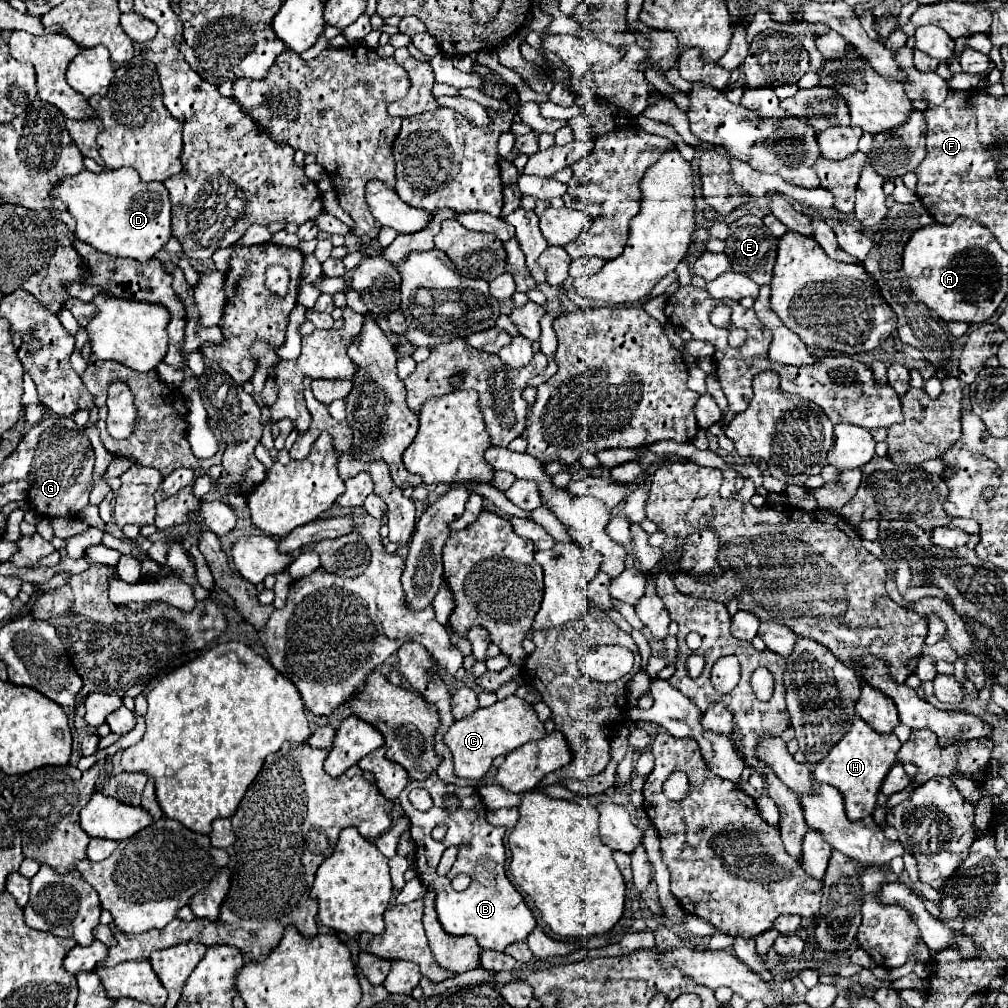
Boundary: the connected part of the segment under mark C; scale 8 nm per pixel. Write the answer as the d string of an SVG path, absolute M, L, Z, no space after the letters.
M509 695L507 699L497 701L491 707L477 709L469 717L455 721L451 729L445 733L443 741L453 753L455 775L463 779L481 779L491 769L495 757L507 755L529 741L541 739L543 735L545 735L545 725L537 719L533 705L529 705L525 699Z

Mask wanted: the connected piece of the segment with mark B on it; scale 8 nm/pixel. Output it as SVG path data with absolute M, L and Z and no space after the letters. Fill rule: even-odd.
M433 773L425 781L409 781L409 785L399 795L399 803L401 803L403 811L407 813L407 817L411 819L411 837L417 845L417 849L415 849L417 873L419 873L419 879L425 885L431 885L435 891L435 911L437 911L437 919L439 919L441 927L455 937L473 935L479 941L481 949L491 949L491 951L505 951L507 945L525 941L531 935L531 931L535 929L537 921L535 921L531 909L525 905L521 893L511 885L511 881L505 875L505 859L507 859L505 845L503 845L505 829L493 827L487 823L485 805L481 801L477 789L447 785ZM413 787L423 787L431 793L433 803L435 803L433 809L423 813L411 805L407 795ZM447 795L455 795L459 799L459 807L453 813L447 811L447 807L445 807ZM441 823L445 823L449 829L447 829L447 835L443 837L443 841L435 841L431 837L431 829ZM451 845L459 847L457 861L453 863L451 871L447 873L447 879L437 879L437 863L439 863L443 851ZM457 873L467 873L471 877L471 887L467 887L463 893L457 893L451 887L451 879Z

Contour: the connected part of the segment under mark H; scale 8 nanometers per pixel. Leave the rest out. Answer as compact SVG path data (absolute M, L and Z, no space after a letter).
M855 719L849 733L839 741L829 755L815 767L813 777L821 783L833 785L845 801L845 813L851 821L865 819L873 815L877 807L877 795L881 791L883 779L887 777L889 769L897 763L897 751L901 749L899 739L891 735L879 735L875 733L863 719Z

